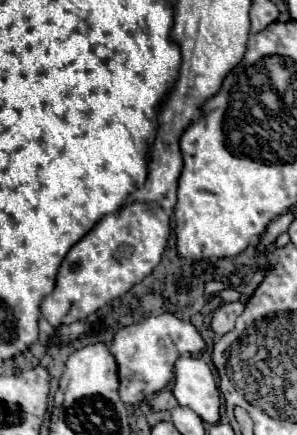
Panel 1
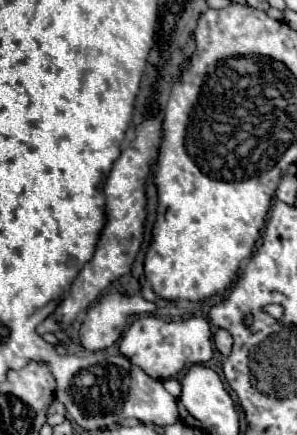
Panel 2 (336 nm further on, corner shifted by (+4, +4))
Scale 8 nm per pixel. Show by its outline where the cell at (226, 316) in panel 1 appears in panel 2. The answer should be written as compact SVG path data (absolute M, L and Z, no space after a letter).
M217 328L217 332L215 332L213 340L215 340L215 346L217 346L217 350L219 350L223 356L227 356L227 354L231 352L231 344L233 344L233 338L231 338L229 330Z

